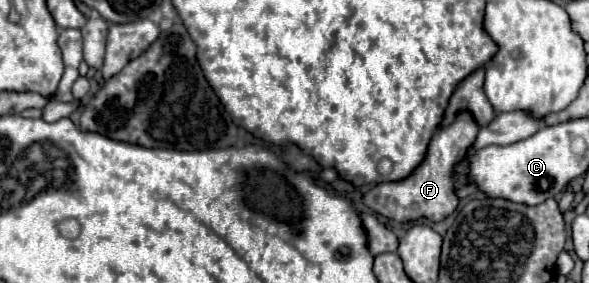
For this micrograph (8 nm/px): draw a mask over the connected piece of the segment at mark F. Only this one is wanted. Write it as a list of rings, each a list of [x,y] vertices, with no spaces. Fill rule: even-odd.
[[[459,114],[455,124],[441,128],[427,150],[427,156],[423,160],[423,164],[405,180],[401,182],[385,182],[385,184],[377,184],[375,188],[371,188],[367,194],[363,194],[363,204],[367,208],[371,208],[373,212],[389,218],[389,220],[397,220],[397,222],[411,222],[411,220],[419,220],[419,218],[427,218],[431,222],[441,222],[447,216],[451,216],[459,204],[459,198],[455,194],[455,186],[453,186],[453,168],[457,162],[461,162],[467,156],[467,150],[475,144],[479,126],[473,122],[473,118],[469,114]]]

